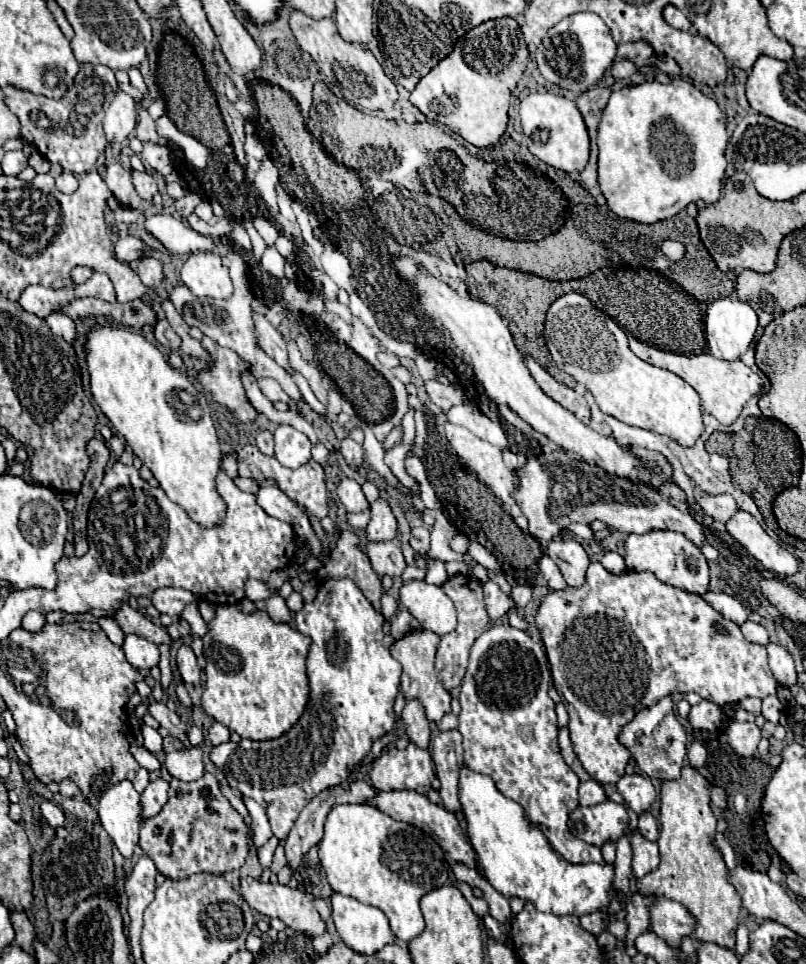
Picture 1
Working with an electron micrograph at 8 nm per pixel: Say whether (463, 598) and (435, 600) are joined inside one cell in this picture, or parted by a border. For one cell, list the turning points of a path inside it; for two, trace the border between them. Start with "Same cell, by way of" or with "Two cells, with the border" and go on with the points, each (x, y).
Two cells, with the border (441, 586), (444, 593), (454, 602), (457, 611), (456, 630), (441, 638)

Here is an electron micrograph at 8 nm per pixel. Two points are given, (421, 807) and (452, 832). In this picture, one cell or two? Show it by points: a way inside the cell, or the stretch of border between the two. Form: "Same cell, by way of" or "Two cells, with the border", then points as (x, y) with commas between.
Same cell, by way of (447, 828)

